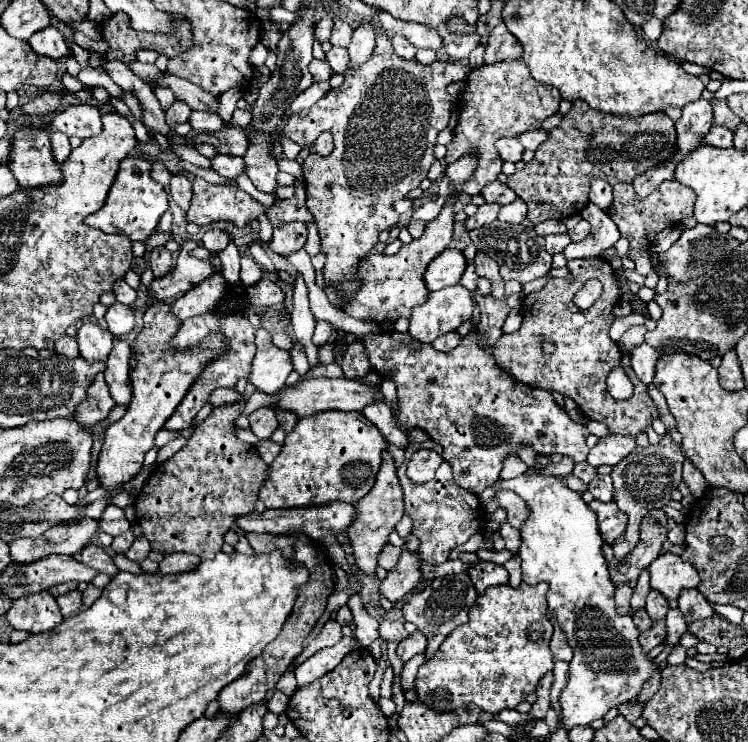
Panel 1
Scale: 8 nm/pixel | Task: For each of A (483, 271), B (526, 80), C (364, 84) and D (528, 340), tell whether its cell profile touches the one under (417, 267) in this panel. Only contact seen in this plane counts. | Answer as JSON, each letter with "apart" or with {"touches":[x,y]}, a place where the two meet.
{"A":"apart","B":{"touches":[476,165]},"C":{"touches":[352,277]},"D":"apart"}

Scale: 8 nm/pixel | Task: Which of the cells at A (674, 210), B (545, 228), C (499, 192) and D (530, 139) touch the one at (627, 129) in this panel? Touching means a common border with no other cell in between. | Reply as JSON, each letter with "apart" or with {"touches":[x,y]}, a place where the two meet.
{"A":{"touches":[623,182]},"B":{"touches":[549,219]},"C":{"touches":[512,190]},"D":{"touches":[544,141]}}

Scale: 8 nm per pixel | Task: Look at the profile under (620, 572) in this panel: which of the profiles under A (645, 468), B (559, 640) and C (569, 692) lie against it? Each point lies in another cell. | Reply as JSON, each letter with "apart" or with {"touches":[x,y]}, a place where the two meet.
{"A":{"touches":[638,538]},"B":"apart","C":{"touches":[607,565]}}

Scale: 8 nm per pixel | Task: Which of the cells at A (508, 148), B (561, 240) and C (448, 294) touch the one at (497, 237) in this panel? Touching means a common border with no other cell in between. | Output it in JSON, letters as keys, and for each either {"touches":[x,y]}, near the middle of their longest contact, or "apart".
{"A":"apart","B":{"touches":[545,248]},"C":"apart"}

